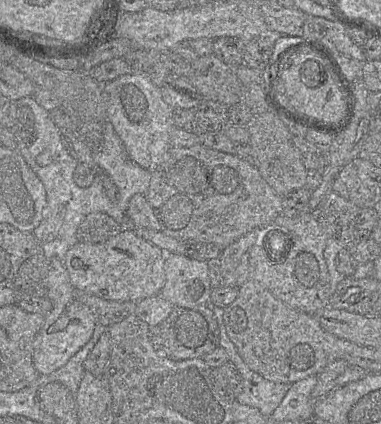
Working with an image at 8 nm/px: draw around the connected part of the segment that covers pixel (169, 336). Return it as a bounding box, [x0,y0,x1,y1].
[150,305,220,361]

